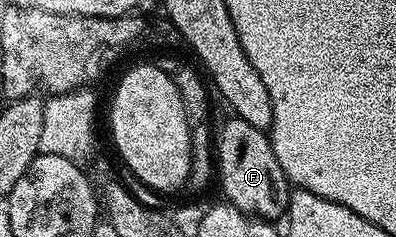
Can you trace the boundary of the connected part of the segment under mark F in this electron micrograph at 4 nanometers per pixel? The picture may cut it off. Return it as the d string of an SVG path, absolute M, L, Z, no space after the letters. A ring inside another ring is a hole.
M242 116L231 118L223 127L218 127L213 138L213 158L217 163L217 182L223 185L223 194L228 203L236 206L242 214L250 214L264 220L276 220L288 213L291 205L291 191L293 189L288 182L281 164L277 164L277 156L271 147L271 139L264 131L253 128L253 124Z

